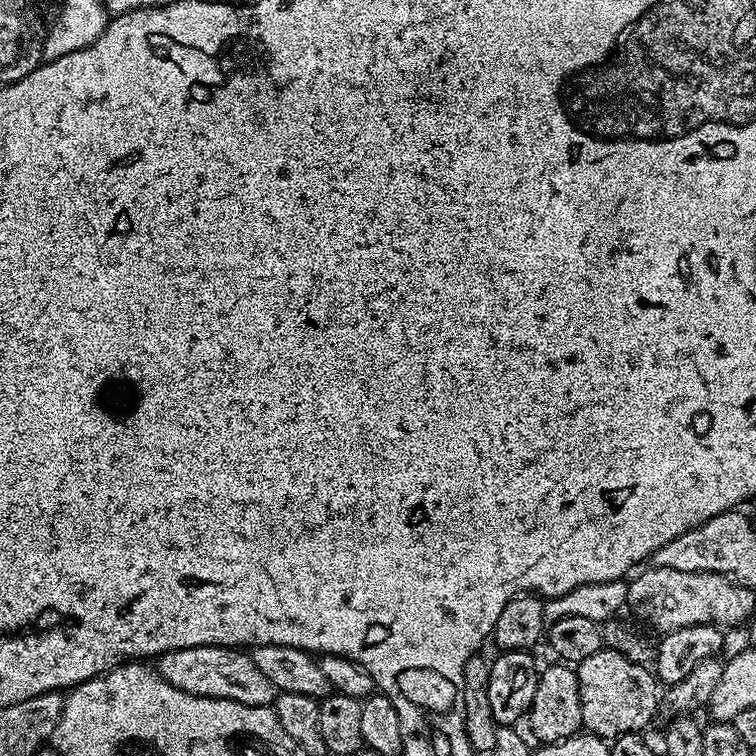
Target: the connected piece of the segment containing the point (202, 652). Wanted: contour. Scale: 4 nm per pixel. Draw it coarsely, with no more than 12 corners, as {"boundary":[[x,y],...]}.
{"boundary":[[220,644],[170,650],[178,690],[263,708],[276,687],[251,655]]}

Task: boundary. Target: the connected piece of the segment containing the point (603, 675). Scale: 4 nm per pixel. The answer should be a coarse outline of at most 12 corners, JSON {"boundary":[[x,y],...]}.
{"boundary":[[601,650],[575,665],[591,735],[640,734],[658,712],[645,665]]}

